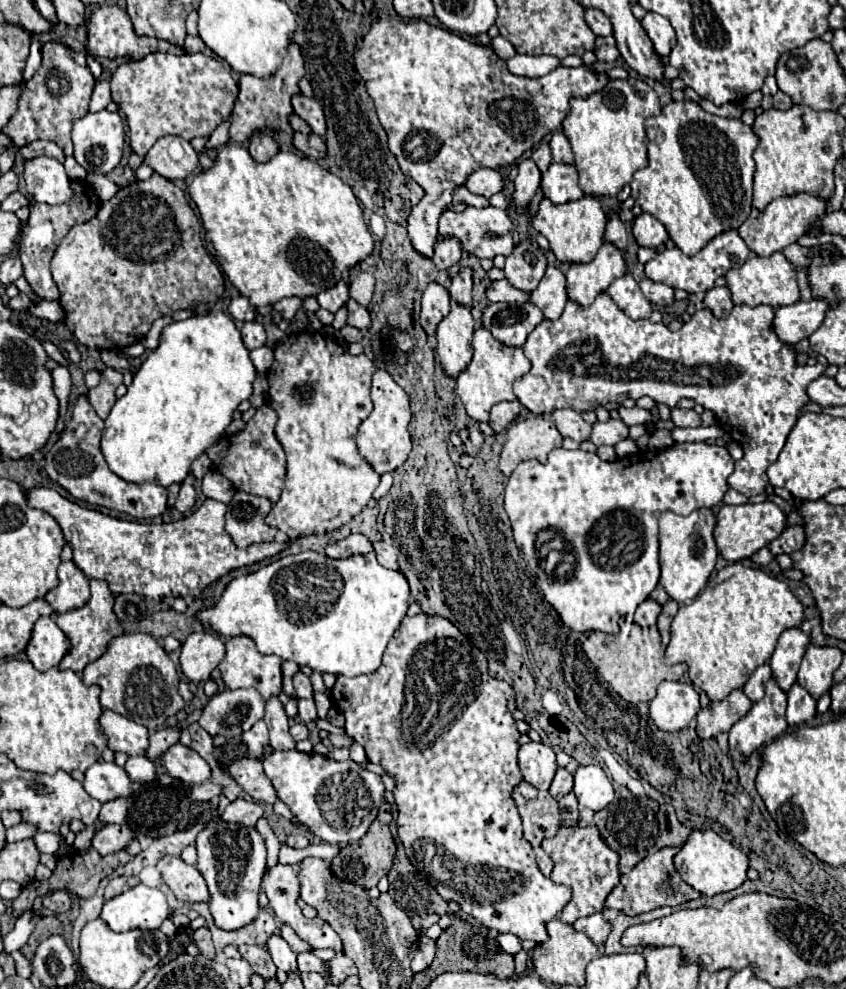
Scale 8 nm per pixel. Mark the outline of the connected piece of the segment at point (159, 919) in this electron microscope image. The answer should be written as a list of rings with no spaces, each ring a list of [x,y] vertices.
[[[137,884],[127,892],[113,896],[103,904],[101,920],[109,924],[115,932],[125,932],[133,928],[155,930],[167,920],[169,906],[159,888],[149,888]]]

